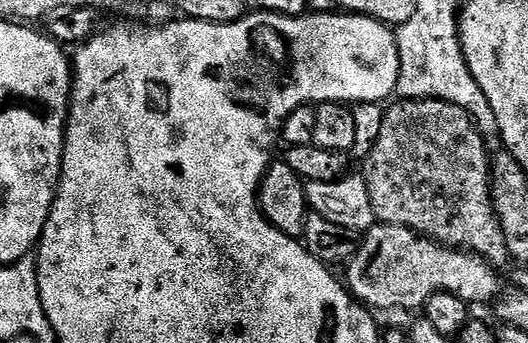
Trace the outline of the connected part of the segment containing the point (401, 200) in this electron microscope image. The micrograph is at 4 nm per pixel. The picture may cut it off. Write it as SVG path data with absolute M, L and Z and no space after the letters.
M427 98L399 100L396 103L396 106L388 105L384 109L381 134L365 159L365 177L376 219L380 223L388 222L416 230L435 242L442 242L444 246L462 248L487 259L496 268L502 267L502 262L509 258L505 232L491 199L489 147L483 141L477 124L464 108L445 100Z

